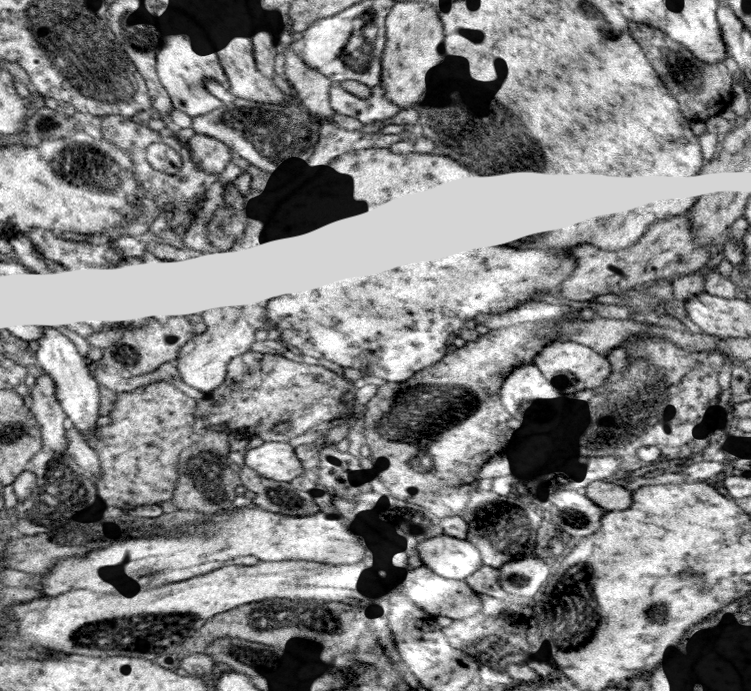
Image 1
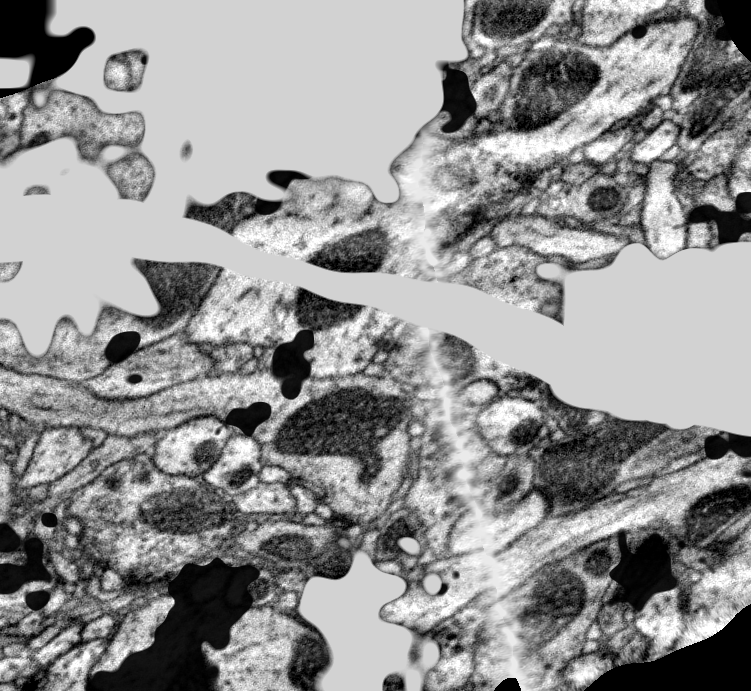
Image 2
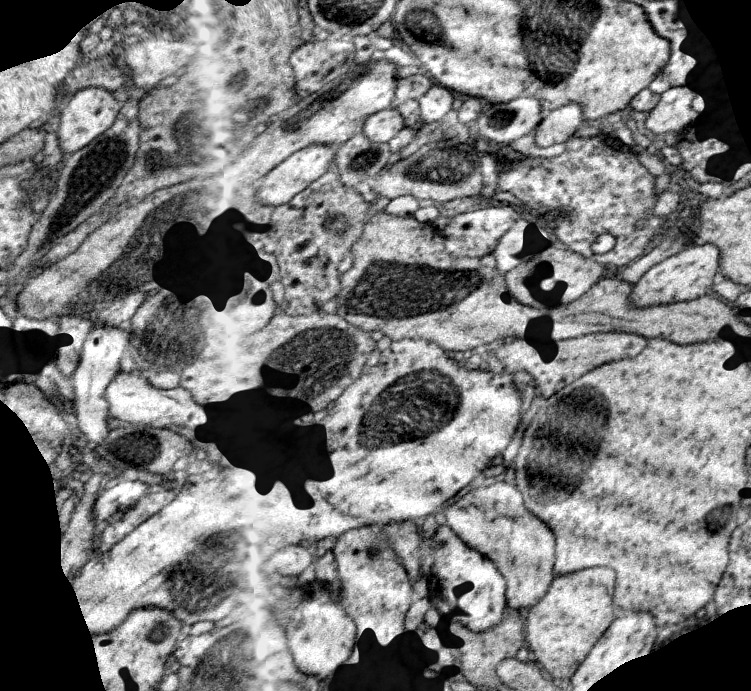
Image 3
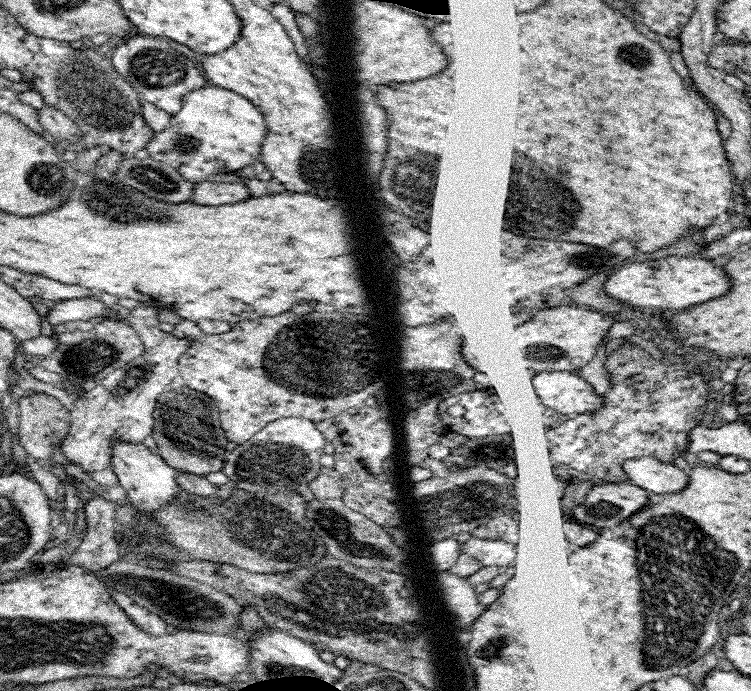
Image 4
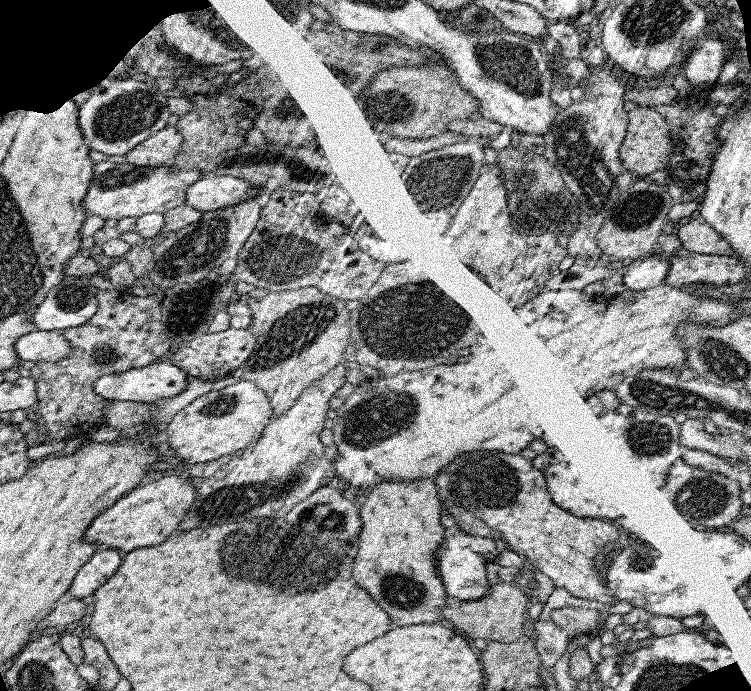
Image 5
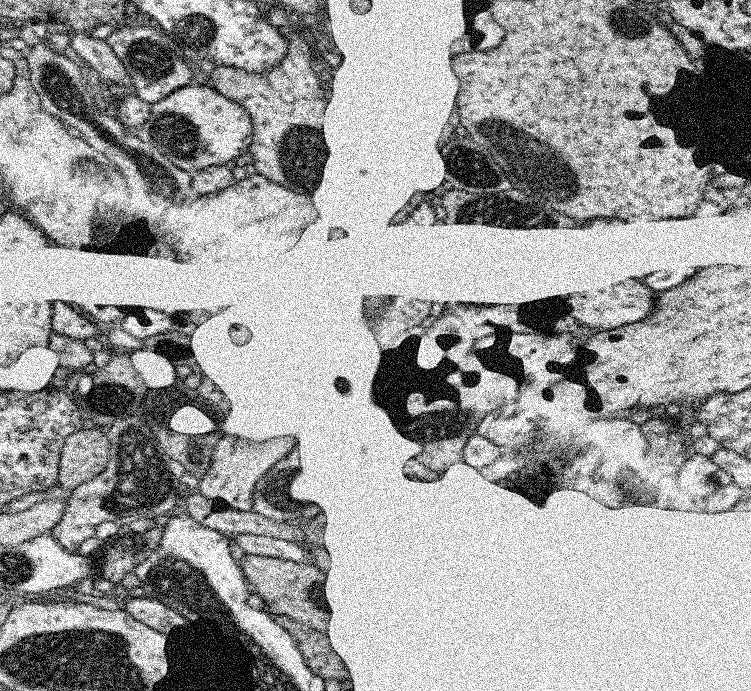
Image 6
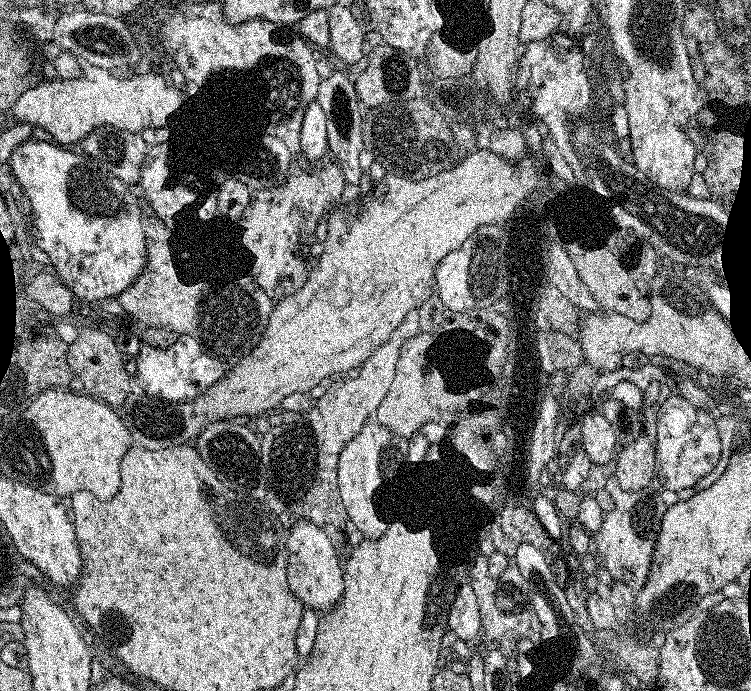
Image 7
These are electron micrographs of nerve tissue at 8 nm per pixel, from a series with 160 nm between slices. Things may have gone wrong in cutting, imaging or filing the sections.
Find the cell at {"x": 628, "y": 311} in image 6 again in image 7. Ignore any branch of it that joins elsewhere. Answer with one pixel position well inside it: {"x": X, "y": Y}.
{"x": 315, "y": 574}

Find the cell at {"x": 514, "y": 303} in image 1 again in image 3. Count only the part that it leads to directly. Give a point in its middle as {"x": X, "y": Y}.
{"x": 397, "y": 445}

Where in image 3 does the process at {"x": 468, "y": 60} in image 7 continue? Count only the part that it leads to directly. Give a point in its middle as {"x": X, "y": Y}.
{"x": 43, "y": 431}

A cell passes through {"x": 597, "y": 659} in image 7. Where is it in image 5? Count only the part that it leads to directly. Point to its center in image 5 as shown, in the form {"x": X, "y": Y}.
{"x": 69, "y": 304}

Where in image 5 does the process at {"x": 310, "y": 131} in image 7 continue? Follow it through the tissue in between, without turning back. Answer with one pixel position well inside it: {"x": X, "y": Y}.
{"x": 650, "y": 272}

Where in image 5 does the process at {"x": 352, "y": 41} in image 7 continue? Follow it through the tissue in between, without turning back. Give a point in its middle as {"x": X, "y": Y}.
{"x": 697, "y": 235}

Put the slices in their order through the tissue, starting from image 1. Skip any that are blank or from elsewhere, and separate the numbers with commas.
1, 2, 3, 4, 5, 6, 7

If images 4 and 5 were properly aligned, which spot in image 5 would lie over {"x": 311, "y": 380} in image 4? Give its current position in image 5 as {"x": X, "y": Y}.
{"x": 415, "y": 294}

